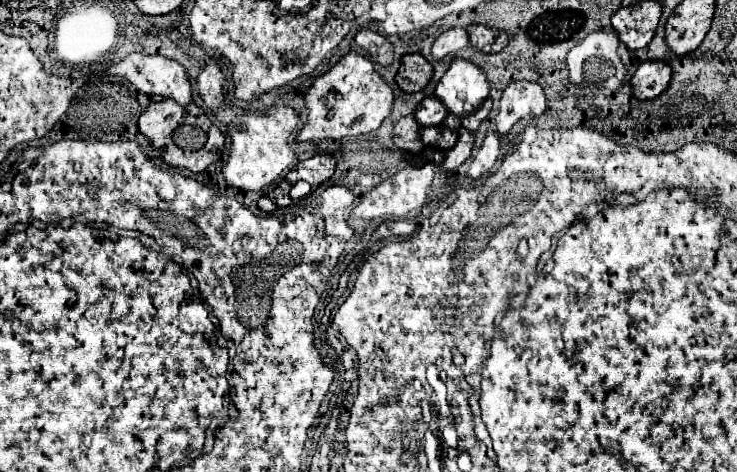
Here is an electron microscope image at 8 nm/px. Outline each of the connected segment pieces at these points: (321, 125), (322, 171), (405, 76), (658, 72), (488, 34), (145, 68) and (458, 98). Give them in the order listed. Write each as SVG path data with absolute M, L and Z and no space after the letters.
M347 53L331 71L317 77L305 93L307 125L297 133L297 141L343 139L375 131L391 113L391 103L393 91L375 71L373 63L357 53Z
M315 155L307 161L297 163L287 175L285 175L285 185L295 185L297 181L307 181L313 189L321 183L325 183L335 171L335 157L331 155Z
M411 53L401 59L401 69L395 75L395 83L407 93L417 93L429 83L431 75L433 67L425 61L425 57L419 53Z
M643 61L631 77L631 91L637 99L655 99L661 95L671 79L671 67L663 61Z
M471 25L471 27L467 27L467 33L469 33L471 45L481 49L483 53L499 53L509 41L507 33L485 27L485 25Z
M131 53L123 61L112 65L106 73L129 81L137 91L141 91L145 95L159 95L165 99L173 99L177 103L191 103L191 83L185 73L185 67L173 59L161 57L158 54Z
M455 59L435 87L435 97L451 115L467 117L489 97L489 85L477 65Z

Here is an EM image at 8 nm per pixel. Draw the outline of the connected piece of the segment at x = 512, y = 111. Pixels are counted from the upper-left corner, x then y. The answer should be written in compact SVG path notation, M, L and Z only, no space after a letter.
M515 81L505 87L500 99L499 115L495 118L497 131L507 134L517 121L541 121L547 103L541 85Z

